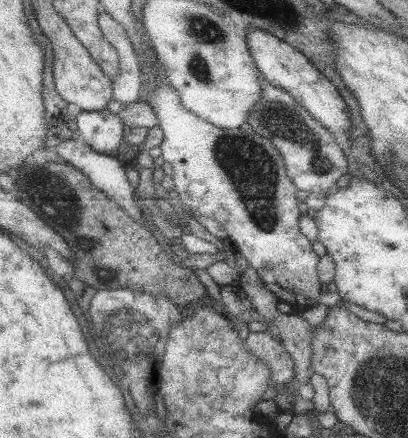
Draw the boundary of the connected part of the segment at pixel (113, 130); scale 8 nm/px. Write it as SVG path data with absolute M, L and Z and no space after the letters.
M76 111L79 140L99 153L114 154L123 139L124 124L110 111Z

